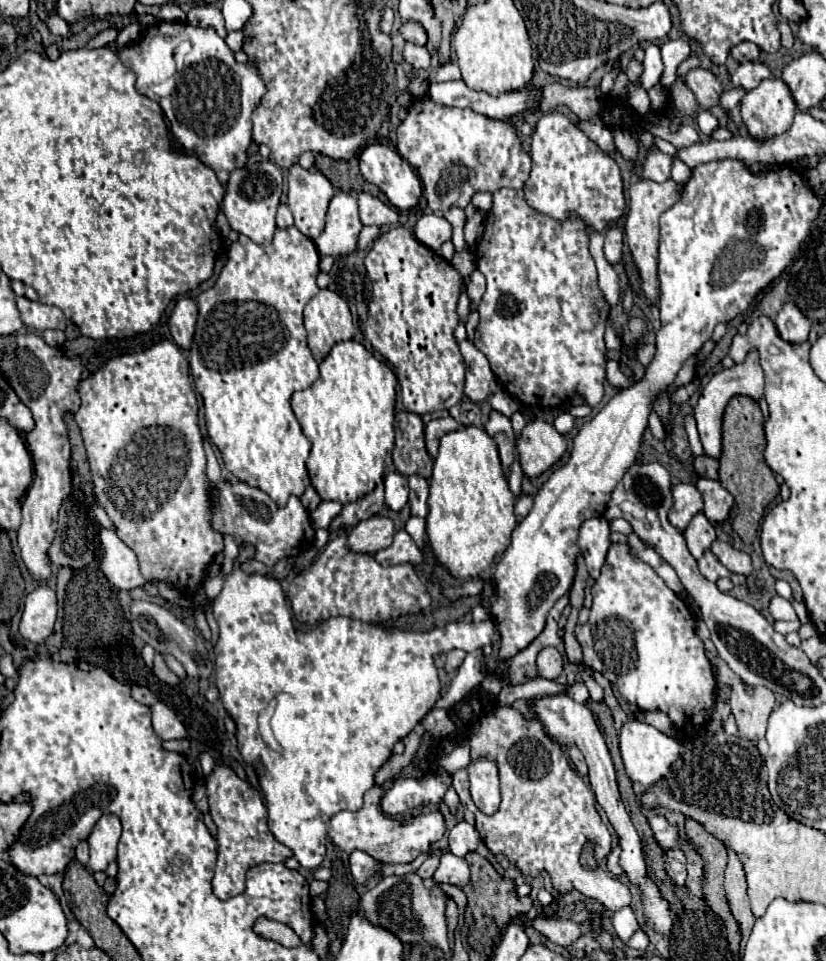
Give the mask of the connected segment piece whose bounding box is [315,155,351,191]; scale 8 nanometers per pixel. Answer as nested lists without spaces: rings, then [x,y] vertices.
[[[317,155],[315,157],[315,167],[341,191],[349,191],[351,183],[349,183],[349,173],[347,173],[347,163],[345,161],[335,161],[331,157],[325,155]]]

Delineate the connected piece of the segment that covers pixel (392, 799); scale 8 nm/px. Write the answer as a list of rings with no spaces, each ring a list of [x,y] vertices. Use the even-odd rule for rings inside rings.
[[[449,773],[425,775],[423,779],[399,779],[383,795],[381,807],[387,815],[397,815],[401,811],[409,811],[419,805],[439,803],[449,785],[451,785]]]

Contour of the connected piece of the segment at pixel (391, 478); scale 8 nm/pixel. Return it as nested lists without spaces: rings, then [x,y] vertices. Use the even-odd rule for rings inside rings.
[[[391,471],[385,475],[385,503],[393,511],[401,511],[405,507],[407,493],[409,493],[409,487],[407,487],[405,475],[401,475],[397,471]]]

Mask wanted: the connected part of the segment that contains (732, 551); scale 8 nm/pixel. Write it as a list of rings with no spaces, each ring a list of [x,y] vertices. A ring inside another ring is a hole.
[[[715,541],[711,545],[713,555],[731,571],[731,573],[743,573],[743,575],[751,575],[755,571],[751,555],[747,555],[745,551],[735,549],[731,543],[725,541]]]

